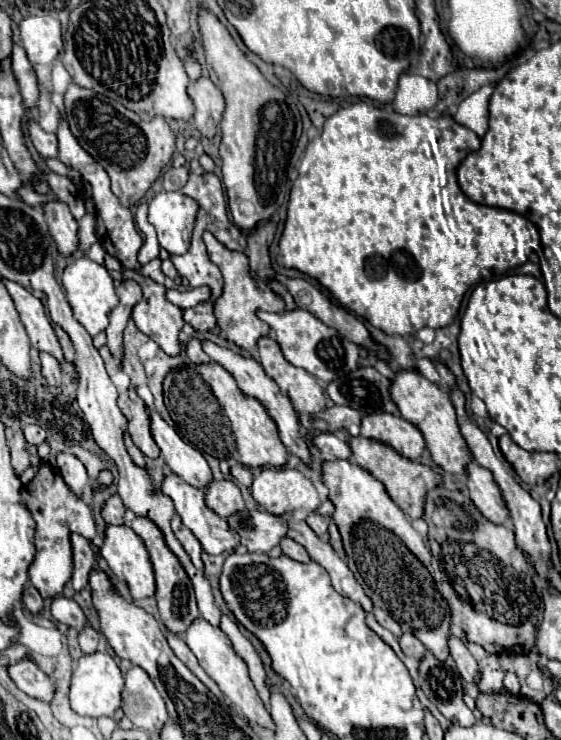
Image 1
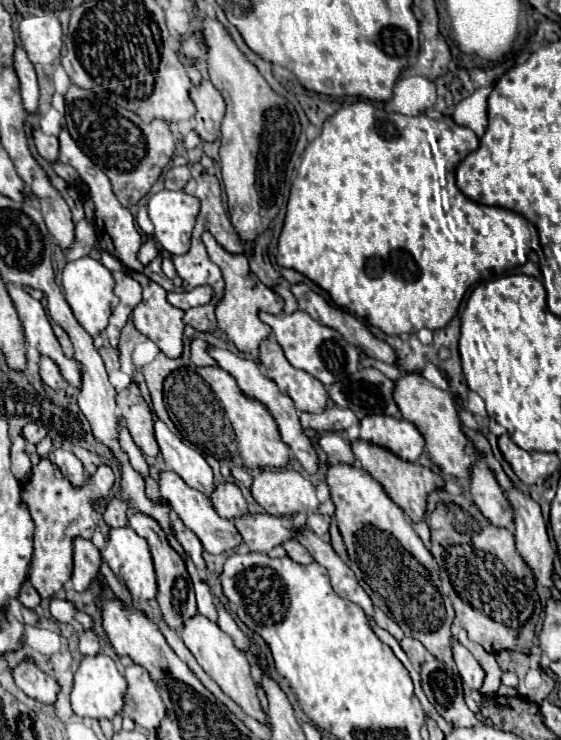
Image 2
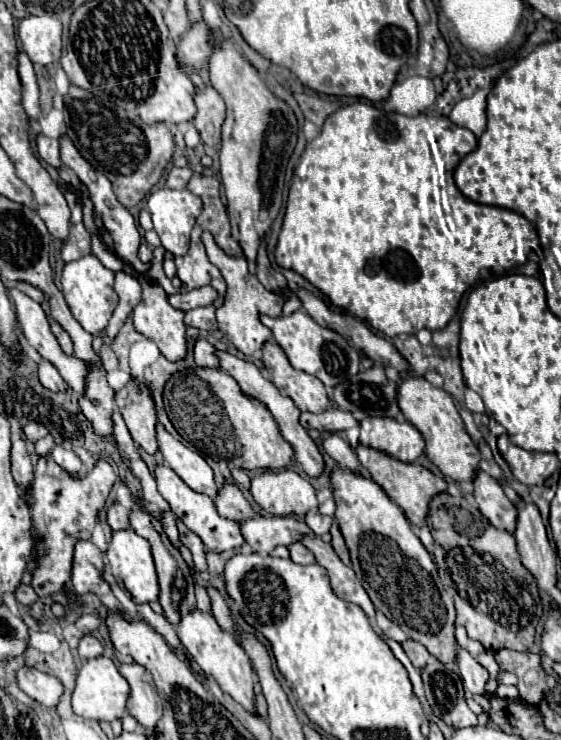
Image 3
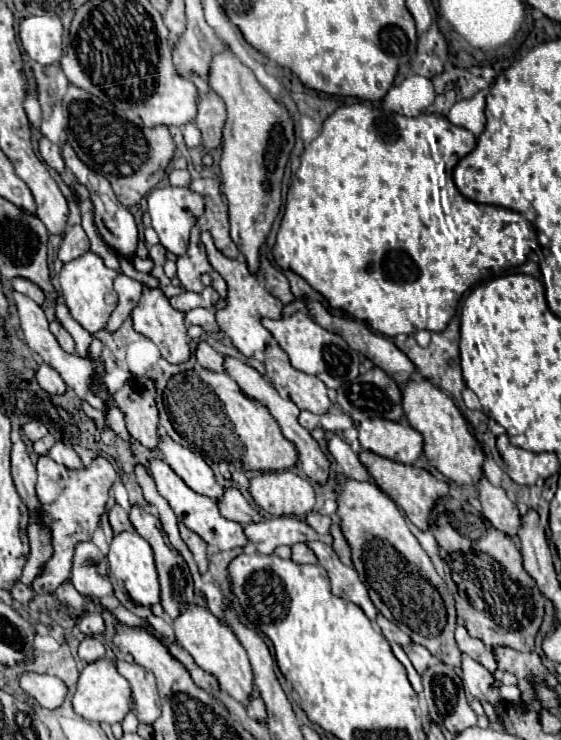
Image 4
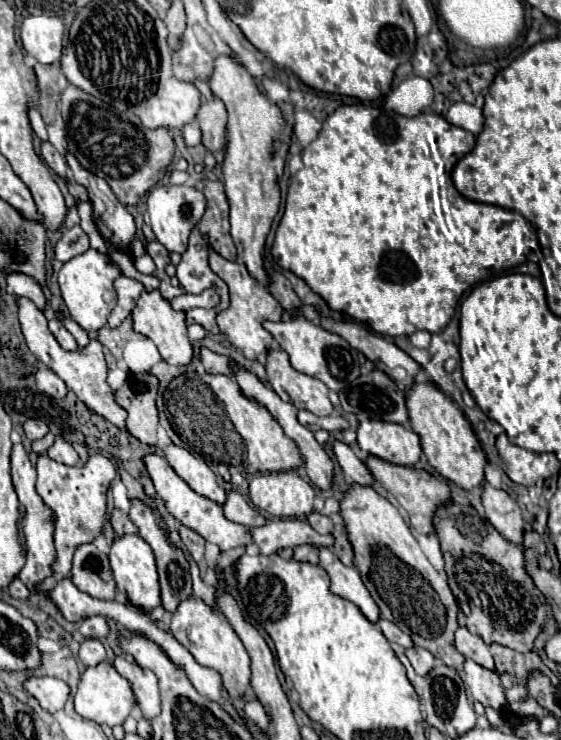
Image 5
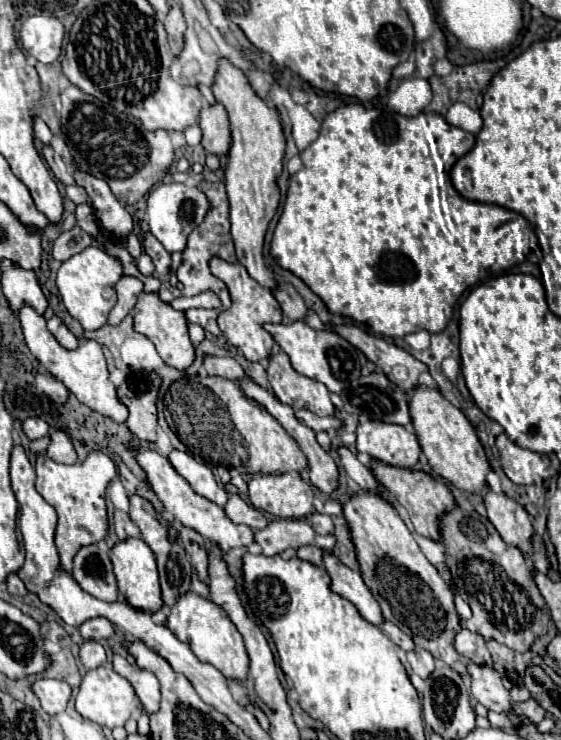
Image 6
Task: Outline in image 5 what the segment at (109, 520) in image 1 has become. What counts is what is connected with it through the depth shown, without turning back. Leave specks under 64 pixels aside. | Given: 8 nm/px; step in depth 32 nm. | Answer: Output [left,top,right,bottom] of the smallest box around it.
[110,508,138,536]

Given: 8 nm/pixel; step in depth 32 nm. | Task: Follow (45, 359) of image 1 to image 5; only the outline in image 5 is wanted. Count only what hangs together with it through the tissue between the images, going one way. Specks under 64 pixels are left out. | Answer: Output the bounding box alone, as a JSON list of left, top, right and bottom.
[36,368,66,400]

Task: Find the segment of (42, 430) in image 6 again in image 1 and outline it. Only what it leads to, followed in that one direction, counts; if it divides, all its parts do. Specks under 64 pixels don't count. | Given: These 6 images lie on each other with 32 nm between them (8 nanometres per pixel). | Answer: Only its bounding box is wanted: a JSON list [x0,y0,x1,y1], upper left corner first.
[24,424,46,446]

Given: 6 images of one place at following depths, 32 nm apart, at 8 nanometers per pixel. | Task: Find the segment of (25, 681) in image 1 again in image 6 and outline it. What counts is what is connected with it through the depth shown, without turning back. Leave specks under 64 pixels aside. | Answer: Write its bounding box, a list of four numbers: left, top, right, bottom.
[34,678,70,716]

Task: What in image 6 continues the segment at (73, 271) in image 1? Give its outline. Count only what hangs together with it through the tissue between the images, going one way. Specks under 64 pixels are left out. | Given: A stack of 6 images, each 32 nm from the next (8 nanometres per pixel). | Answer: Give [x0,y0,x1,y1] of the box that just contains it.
[56,246,122,330]

